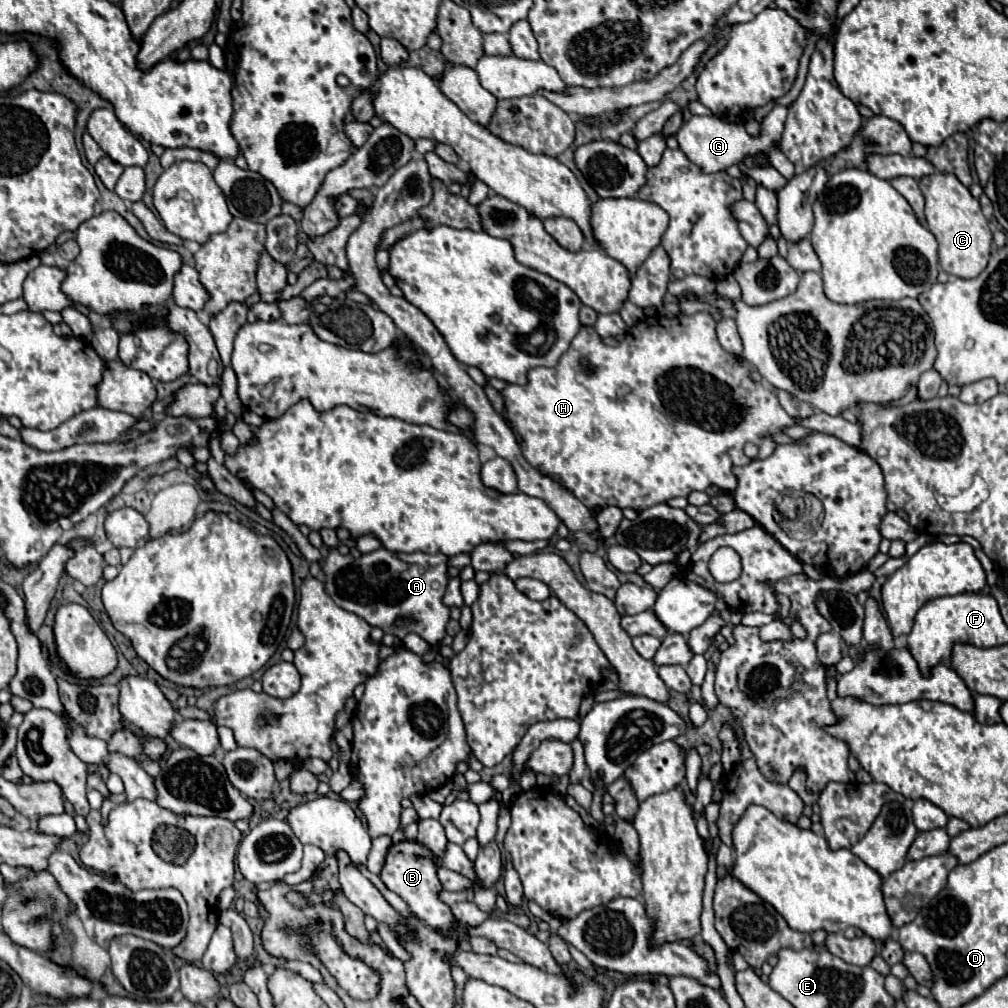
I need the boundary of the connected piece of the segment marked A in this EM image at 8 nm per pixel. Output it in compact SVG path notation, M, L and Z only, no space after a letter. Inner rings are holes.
M330 549L322 567L326 593L336 605L356 613L372 627L380 627L398 639L408 633L418 633L432 647L438 647L446 637L446 623L450 619L450 609L442 603L442 595L448 585L448 557L442 553L416 553L412 559L414 561L406 563L396 553L386 549L378 549L354 559L352 555L340 555L338 549ZM400 619L406 623L396 625Z

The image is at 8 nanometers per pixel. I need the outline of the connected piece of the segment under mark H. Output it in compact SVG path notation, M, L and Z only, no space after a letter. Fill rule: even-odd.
M694 313L694 315L676 315L676 317L666 317L666 315L654 315L654 317L644 317L638 321L634 327L630 327L624 335L622 341L616 345L604 345L596 331L592 327L582 327L580 333L574 337L570 349L560 357L558 365L552 369L538 367L528 373L528 383L526 385L508 385L502 395L504 395L504 407L506 407L506 417L512 421L514 431L520 433L522 437L522 453L526 461L540 473L548 473L548 477L556 477L564 489L572 489L592 513L596 513L594 507L606 509L606 507L618 507L618 509L634 509L636 513L656 505L656 503L666 503L674 497L688 497L692 491L706 491L710 485L720 487L724 493L732 495L736 491L736 475L732 473L732 467L748 465L750 459L744 455L742 447L744 443L754 443L758 445L760 453L758 459L766 459L774 453L778 443L772 439L774 433L782 433L786 427L798 425L794 417L790 417L778 397L772 393L772 389L760 381L754 381L750 377L750 367L742 365L744 361L732 353L728 353L718 337L716 337L716 319L710 313ZM582 361L588 361L588 367L582 365ZM584 489L590 493L590 499L584 499Z

